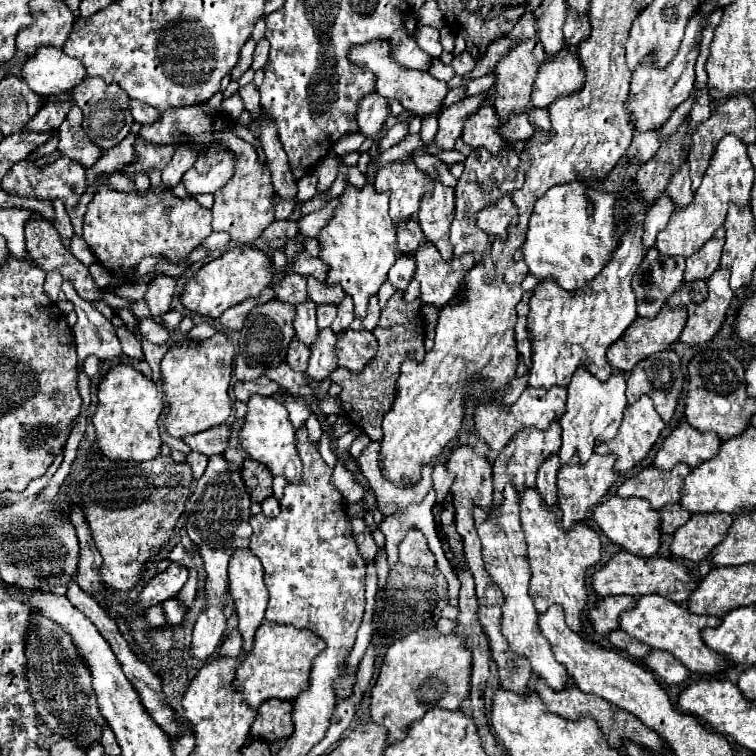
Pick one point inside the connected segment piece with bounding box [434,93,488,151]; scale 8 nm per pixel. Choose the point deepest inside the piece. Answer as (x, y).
(450, 120)

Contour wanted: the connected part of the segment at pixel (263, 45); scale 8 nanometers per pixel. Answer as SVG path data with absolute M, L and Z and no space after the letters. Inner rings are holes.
M260 39L258 45L256 45L256 51L254 51L252 67L254 69L262 69L266 65L266 55L268 55L268 41L266 39Z

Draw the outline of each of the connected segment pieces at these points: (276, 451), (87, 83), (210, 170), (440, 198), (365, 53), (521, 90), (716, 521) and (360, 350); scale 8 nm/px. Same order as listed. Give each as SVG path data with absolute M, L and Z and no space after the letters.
M252 395L246 405L248 413L244 417L242 429L238 431L238 445L248 453L250 459L264 463L272 475L284 475L288 481L298 483L302 461L296 451L294 427L288 419L286 407L276 397L264 397L264 395Z
M86 77L74 91L72 91L72 101L80 105L84 113L84 131L86 135L102 149L110 149L118 145L130 131L132 125L132 115L128 107L128 95L124 95L122 87L116 87L116 83L106 83L100 77Z
M202 151L196 163L184 173L182 183L190 195L198 195L198 193L214 193L216 189L224 187L224 183L230 177L232 177L232 155L228 155L228 151Z
M436 181L434 191L420 199L418 221L424 231L424 237L436 245L444 259L452 259L452 243L450 243L450 221L454 215L454 189Z
M374 39L366 45L354 45L348 51L348 59L362 69L370 69L376 75L376 93L386 97L386 99L396 99L404 105L404 109L412 111L418 117L426 117L426 115L436 115L442 107L442 99L448 91L444 81L434 79L428 71L418 71L418 69L408 69L400 63L396 63L392 59L392 49L394 45L388 43L388 39Z
M532 37L532 39L518 39L514 47L510 47L510 51L500 57L500 61L494 67L494 75L496 75L496 85L494 85L494 109L500 117L500 121L508 119L510 113L520 113L526 111L526 107L530 105L530 93L532 93L532 85L536 79L536 71L540 67L540 63L544 61L544 47L542 43Z
M696 513L686 525L672 535L670 551L676 557L690 559L694 563L706 561L710 549L718 545L734 517L728 513Z
M360 325L360 331L346 329L338 335L336 357L338 365L350 371L362 371L362 367L376 355L376 339Z

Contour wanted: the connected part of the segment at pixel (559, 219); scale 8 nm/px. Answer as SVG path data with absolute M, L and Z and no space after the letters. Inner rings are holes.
M578 181L572 183L560 183L550 187L534 205L530 225L528 225L528 235L524 245L518 249L518 255L514 255L518 261L526 261L530 273L542 281L542 279L554 279L560 283L566 291L580 289L586 281L596 277L602 269L602 263L610 259L610 251L614 251L616 239L614 239L614 195L612 193L602 193L592 189L592 203L594 203L594 215L588 217L588 199L586 199L588 187L584 187ZM588 257L590 261L584 263L582 259Z

